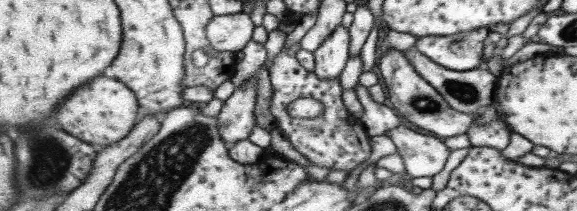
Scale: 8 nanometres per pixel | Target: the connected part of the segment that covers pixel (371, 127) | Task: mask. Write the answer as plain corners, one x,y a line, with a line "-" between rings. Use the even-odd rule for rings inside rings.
358,85
354,91
363,108
359,123
366,127
366,133
369,137
384,135
391,129
402,125
400,113
396,115
396,109
388,108
386,105
374,101
368,87

